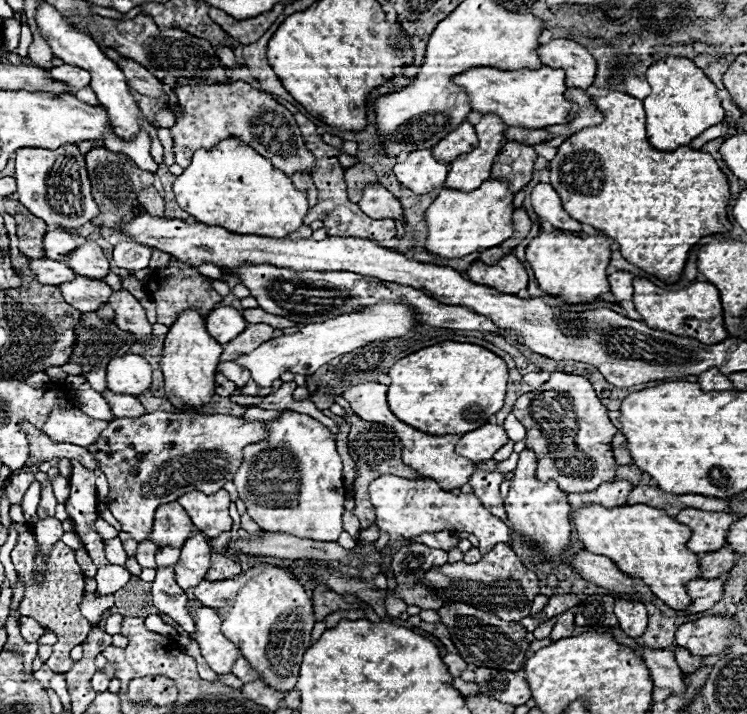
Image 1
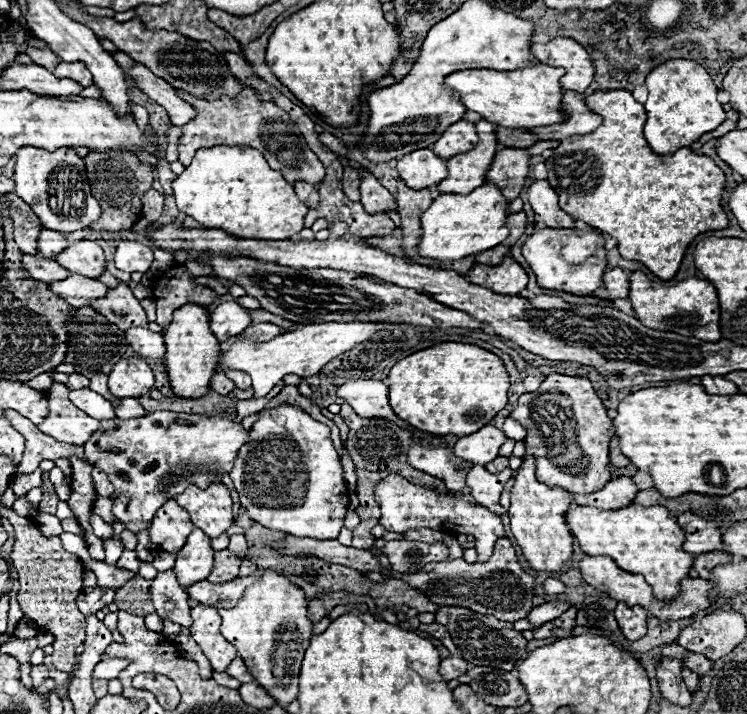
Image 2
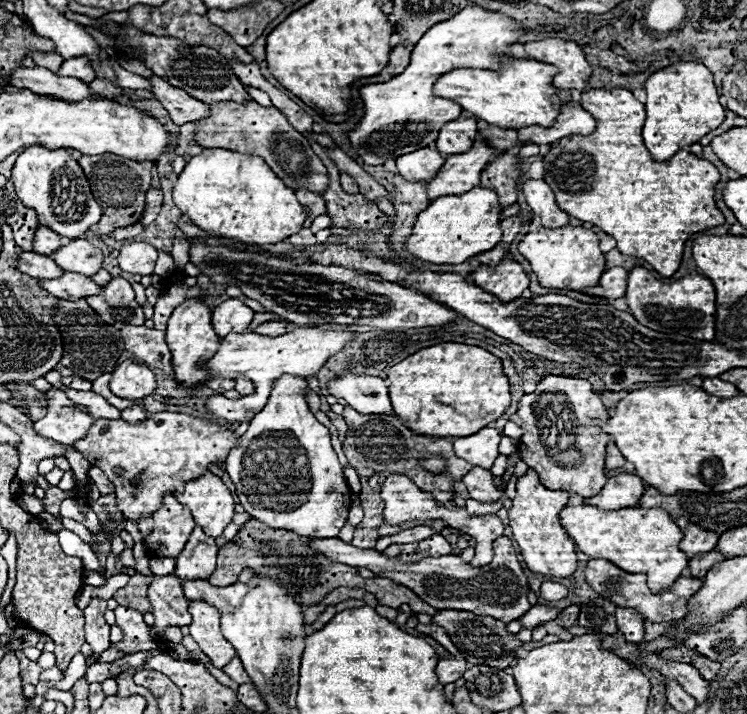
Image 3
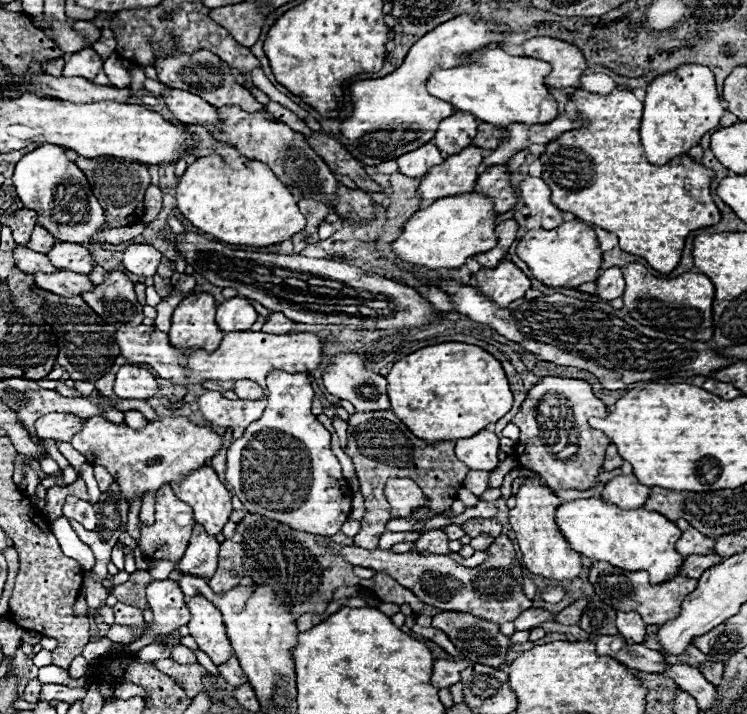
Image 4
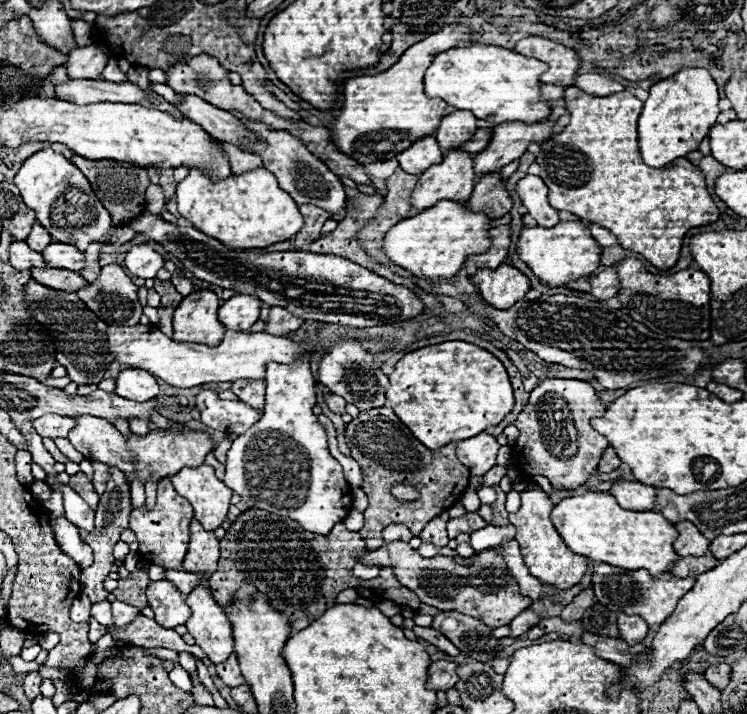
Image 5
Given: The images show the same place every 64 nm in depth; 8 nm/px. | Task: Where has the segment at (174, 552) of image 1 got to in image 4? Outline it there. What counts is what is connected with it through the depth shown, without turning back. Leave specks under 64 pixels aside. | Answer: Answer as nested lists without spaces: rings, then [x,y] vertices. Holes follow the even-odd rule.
[[[160,560],[160,562],[156,562],[156,564],[150,568],[150,574],[152,574],[154,578],[168,578],[172,570],[174,570],[174,564],[172,564],[172,562]]]

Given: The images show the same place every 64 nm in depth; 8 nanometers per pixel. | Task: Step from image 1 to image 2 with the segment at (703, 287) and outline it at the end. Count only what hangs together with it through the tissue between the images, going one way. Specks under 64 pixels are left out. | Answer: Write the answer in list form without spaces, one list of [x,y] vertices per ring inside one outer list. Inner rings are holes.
[[[636,270],[630,274],[630,296],[632,308],[636,312],[636,318],[652,328],[662,332],[676,332],[682,336],[694,336],[704,342],[718,342],[720,336],[720,306],[716,288],[712,282],[702,278],[688,278],[682,282],[676,282],[674,286],[662,286],[658,282],[652,282],[644,272]]]

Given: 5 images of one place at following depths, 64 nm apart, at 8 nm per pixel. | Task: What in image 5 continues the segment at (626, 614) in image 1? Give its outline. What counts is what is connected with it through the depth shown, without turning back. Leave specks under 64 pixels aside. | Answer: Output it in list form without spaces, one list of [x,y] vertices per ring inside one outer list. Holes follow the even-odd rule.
[[[620,614],[618,616],[618,630],[620,630],[620,638],[624,642],[628,642],[630,646],[636,646],[640,644],[644,638],[646,638],[646,632],[648,632],[648,626],[642,618],[638,616],[626,616],[626,614]]]

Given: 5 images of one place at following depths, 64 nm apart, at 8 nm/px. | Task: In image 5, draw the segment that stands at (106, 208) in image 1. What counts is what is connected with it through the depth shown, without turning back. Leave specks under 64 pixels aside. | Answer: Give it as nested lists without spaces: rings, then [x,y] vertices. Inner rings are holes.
[[[74,154],[70,158],[70,162],[74,162],[74,166],[78,166],[82,170],[82,174],[90,180],[94,194],[98,196],[98,200],[104,204],[104,208],[110,212],[114,226],[124,226],[128,224],[132,218],[136,218],[140,212],[146,210],[144,204],[144,190],[150,184],[148,174],[144,168],[130,164],[130,162],[114,162],[114,160],[86,160],[78,154]]]

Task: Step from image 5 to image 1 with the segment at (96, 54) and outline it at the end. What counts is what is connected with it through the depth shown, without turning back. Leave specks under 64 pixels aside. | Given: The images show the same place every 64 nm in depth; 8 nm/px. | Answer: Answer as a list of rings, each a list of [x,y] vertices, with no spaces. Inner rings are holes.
[[[62,64],[62,66],[54,66],[50,70],[52,78],[58,78],[60,82],[66,82],[68,86],[72,86],[74,90],[86,88],[90,84],[90,74],[78,66],[70,66],[70,64]]]

